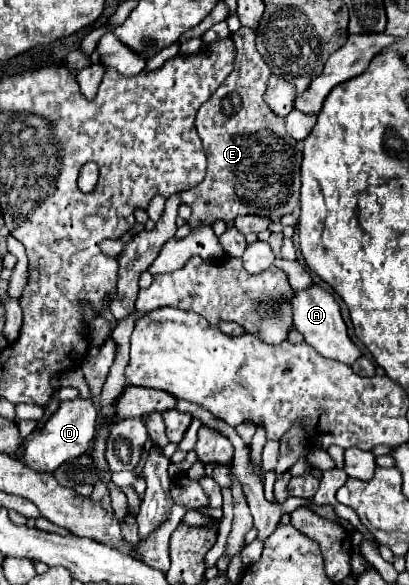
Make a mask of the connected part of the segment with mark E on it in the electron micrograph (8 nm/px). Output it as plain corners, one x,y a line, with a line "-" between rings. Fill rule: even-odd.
241,27
239,33
231,35
237,57
235,57
235,69
233,73
221,83
221,87
205,101
195,119
195,129
203,141
205,153
207,153
207,175
201,181
201,185
193,187
191,191
179,193
183,203
187,203
193,213
189,217
191,229
199,225
213,225
215,221
233,221
239,215
259,215
267,217
271,221
279,221
283,215
295,213
299,207
299,187
301,187
301,159
303,153
297,149
297,141
285,131
285,119
277,117
269,105
265,105
263,93
267,89
267,81
271,75
271,69
261,59
257,47
255,47
255,33
251,29

